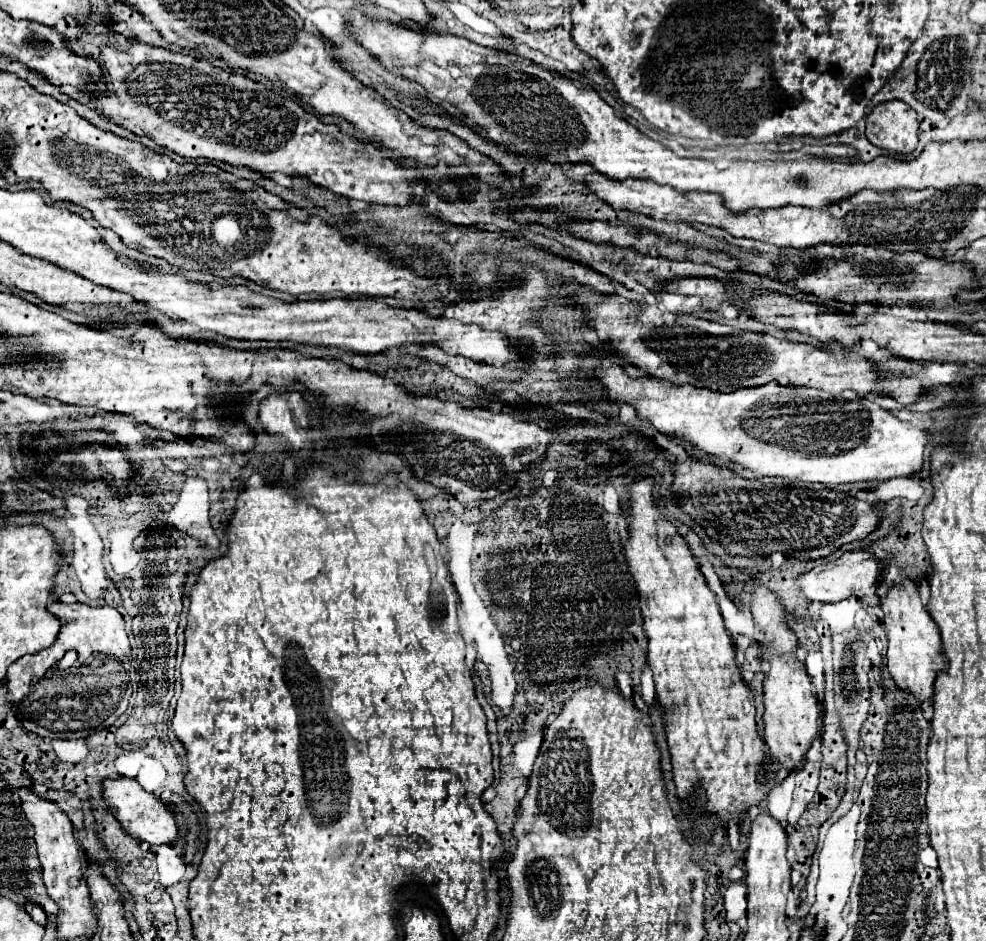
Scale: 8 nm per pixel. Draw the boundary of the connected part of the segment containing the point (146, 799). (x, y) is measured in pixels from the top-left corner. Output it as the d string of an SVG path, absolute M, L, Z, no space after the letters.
M118 777L118 779L104 779L104 801L108 811L120 821L122 829L138 839L138 841L146 841L150 845L162 845L162 843L172 843L178 835L178 827L176 827L176 817L170 813L170 809L156 799L152 793L144 791L140 787L140 783L136 779L128 779L128 777Z

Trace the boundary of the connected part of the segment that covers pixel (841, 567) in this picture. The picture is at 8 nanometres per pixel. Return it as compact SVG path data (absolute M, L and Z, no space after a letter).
M848 551L838 561L818 565L812 571L802 573L796 579L796 585L804 591L804 595L810 601L838 603L838 601L844 601L848 597L856 597L864 605L876 607L876 605L880 605L880 599L878 599L878 593L876 593L880 579L882 579L882 567L880 567L880 561L872 553L868 553L868 551Z

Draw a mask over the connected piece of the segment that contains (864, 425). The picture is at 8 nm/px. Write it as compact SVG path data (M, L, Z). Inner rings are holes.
M586 355L582 369L596 373L616 405L628 403L638 415L650 421L660 433L686 439L690 445L722 461L734 461L758 477L782 481L806 481L844 485L858 481L886 481L914 475L922 469L926 431L902 423L884 409L858 413L826 413L796 417L754 417L754 389L718 393L692 385L670 385L654 377L628 377L624 367L612 365L606 357Z

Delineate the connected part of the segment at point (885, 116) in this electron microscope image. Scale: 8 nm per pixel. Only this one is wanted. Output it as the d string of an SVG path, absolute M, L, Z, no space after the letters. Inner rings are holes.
M886 101L866 115L866 137L894 153L912 153L918 145L918 115L904 101Z

